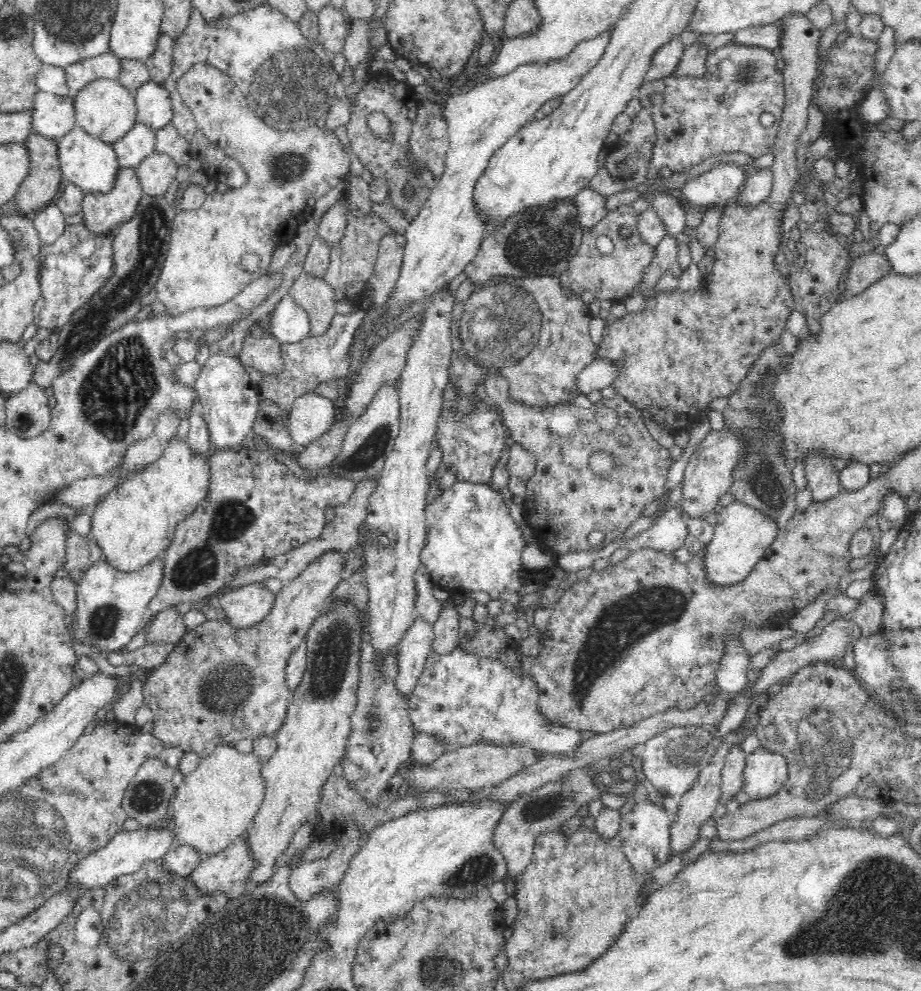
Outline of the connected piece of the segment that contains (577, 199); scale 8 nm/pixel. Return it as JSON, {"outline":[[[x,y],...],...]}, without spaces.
{"outline":[[[586,186],[573,198],[576,208],[576,223],[582,229],[594,227],[606,214],[606,197],[589,190]]]}

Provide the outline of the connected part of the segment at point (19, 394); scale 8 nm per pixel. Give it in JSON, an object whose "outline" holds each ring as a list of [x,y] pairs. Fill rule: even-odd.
{"outline":[[[34,380],[22,389],[9,393],[5,402],[5,425],[20,437],[39,435],[51,419],[48,397]]]}

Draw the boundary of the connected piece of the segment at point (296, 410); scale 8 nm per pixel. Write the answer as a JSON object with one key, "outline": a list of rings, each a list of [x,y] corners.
{"outline":[[[308,391],[295,398],[287,414],[287,429],[294,452],[318,440],[336,420],[334,401]]]}

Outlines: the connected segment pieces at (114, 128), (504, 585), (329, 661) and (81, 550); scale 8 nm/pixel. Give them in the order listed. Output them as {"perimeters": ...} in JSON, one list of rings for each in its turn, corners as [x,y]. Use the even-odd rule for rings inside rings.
{"perimeters":[[[[96,78],[88,82],[72,97],[72,105],[74,105],[76,124],[85,132],[97,136],[108,144],[114,144],[118,138],[122,138],[137,121],[135,91],[125,88],[114,78]]],[[[455,481],[437,499],[426,503],[426,546],[421,551],[421,563],[430,572],[432,582],[444,587],[462,588],[467,592],[496,592],[497,595],[519,592],[522,585],[534,580],[537,582],[540,576],[531,575],[522,566],[521,555],[527,544],[519,525],[512,519],[509,511],[504,496],[490,483]]],[[[340,603],[338,611],[323,612],[309,629],[304,644],[307,649],[307,668],[302,682],[291,692],[287,713],[280,728],[273,735],[276,748],[261,766],[263,799],[247,828],[246,846],[251,860],[255,862],[245,876],[248,886],[255,888],[265,884],[274,876],[278,858],[288,850],[294,834],[302,823],[317,810],[319,790],[323,780],[345,754],[347,738],[351,731],[350,715],[356,704],[358,692],[358,661],[360,617],[349,604]]],[[[66,527],[63,538],[65,541],[62,571],[66,570],[66,579],[77,584],[82,581],[94,562],[104,558],[105,552],[91,533],[78,534]]]]}

